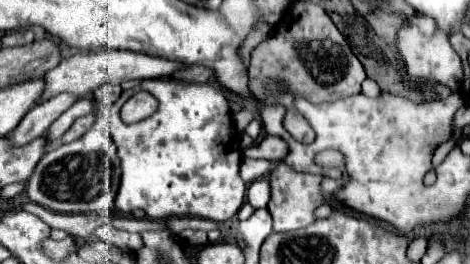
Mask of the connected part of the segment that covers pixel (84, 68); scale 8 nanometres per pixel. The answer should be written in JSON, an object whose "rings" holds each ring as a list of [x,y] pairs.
{"rings":[[[99,49],[97,53],[77,53],[69,59],[63,59],[55,69],[51,69],[45,75],[47,81],[47,89],[41,97],[41,101],[55,97],[63,91],[73,93],[77,97],[85,97],[89,93],[93,93],[93,89],[97,89],[99,85],[105,83],[123,83],[129,79],[163,79],[163,77],[171,77],[175,71],[185,69],[187,65],[177,63],[177,61],[165,61],[161,57],[151,57],[151,55],[143,55],[143,53],[133,53],[133,51],[113,51],[113,49]]]}

